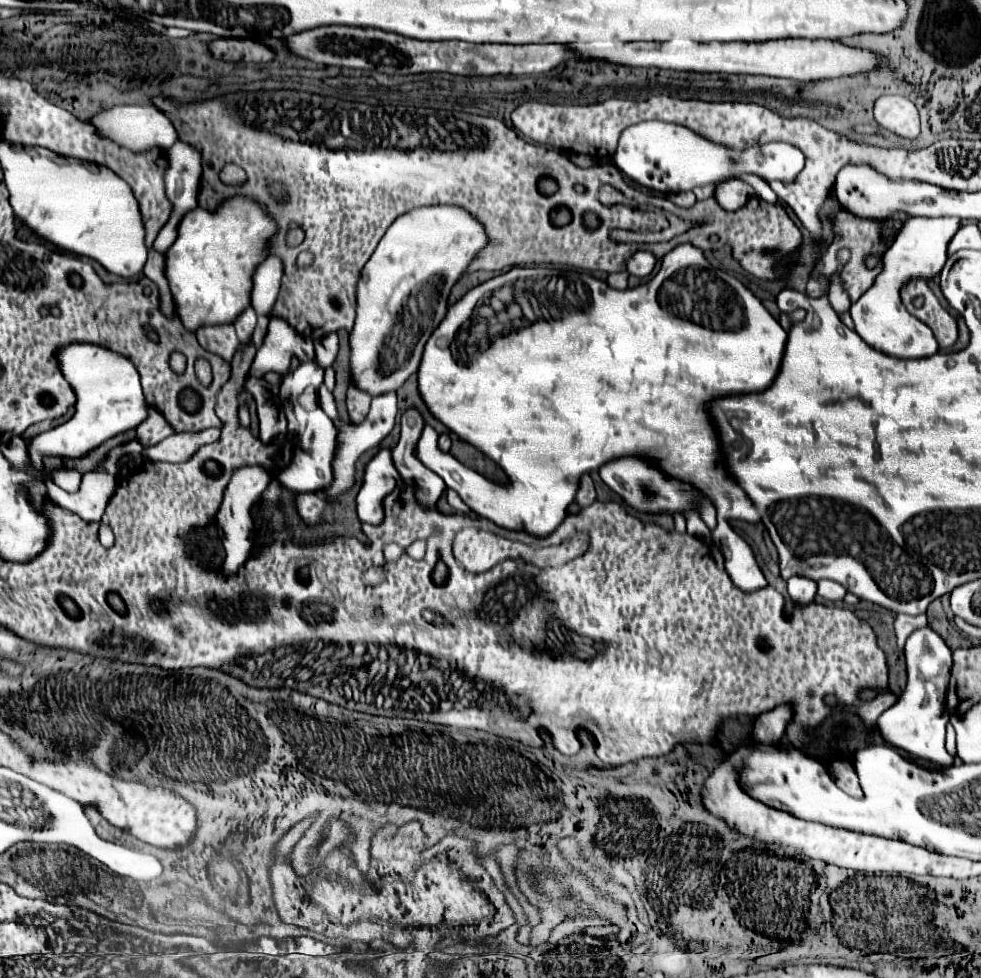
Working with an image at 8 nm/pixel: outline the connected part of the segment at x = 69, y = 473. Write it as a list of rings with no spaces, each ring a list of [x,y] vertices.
[[[57,470],[53,474],[53,482],[67,492],[77,492],[77,488],[81,484],[81,474],[75,470]]]

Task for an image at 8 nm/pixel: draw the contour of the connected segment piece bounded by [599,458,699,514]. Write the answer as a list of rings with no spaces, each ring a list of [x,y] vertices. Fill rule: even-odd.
[[[617,458],[615,462],[607,462],[605,466],[599,468],[601,480],[615,490],[631,508],[639,512],[669,512],[673,514],[675,510],[683,510],[685,504],[691,504],[699,492],[691,490],[679,482],[671,482],[665,478],[665,474],[659,474],[649,462],[643,462],[643,458]]]

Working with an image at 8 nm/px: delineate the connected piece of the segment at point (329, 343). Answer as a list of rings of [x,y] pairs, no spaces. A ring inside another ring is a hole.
[[[327,334],[321,340],[317,340],[315,342],[315,352],[317,352],[319,366],[323,366],[323,368],[331,366],[335,356],[337,356],[337,350],[339,350],[339,338],[337,338],[337,334]]]

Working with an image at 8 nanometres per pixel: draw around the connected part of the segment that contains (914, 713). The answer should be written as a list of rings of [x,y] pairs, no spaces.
[[[919,628],[905,642],[905,658],[907,658],[907,688],[905,692],[901,692],[899,700],[879,716],[877,720],[879,734],[887,744],[915,758],[927,760],[939,768],[953,766],[953,756],[945,750],[945,724],[949,722],[945,698],[953,666],[951,648],[943,644],[943,638],[931,628]]]

